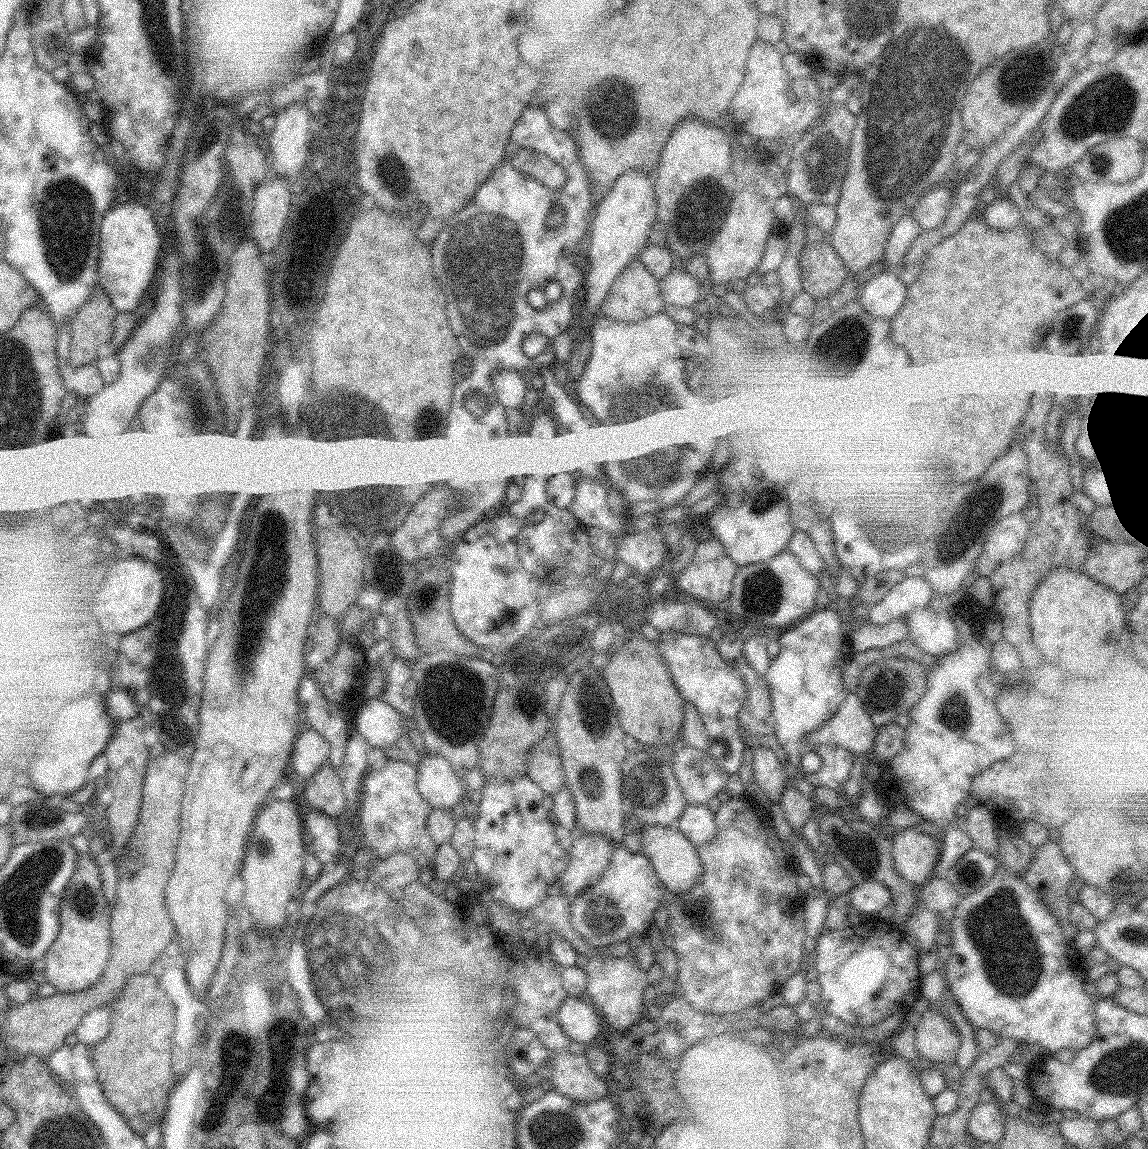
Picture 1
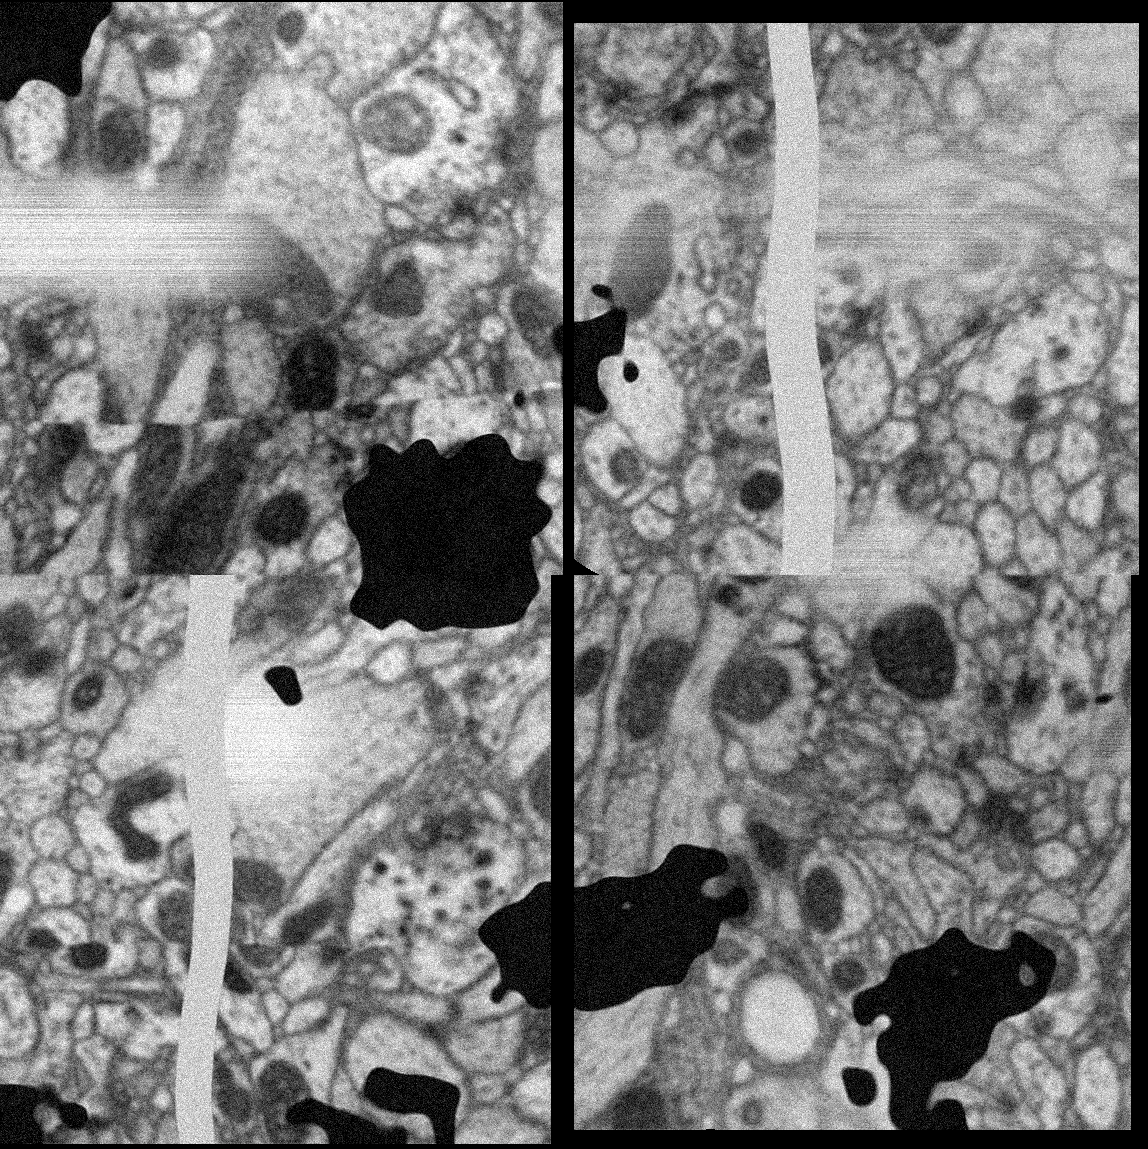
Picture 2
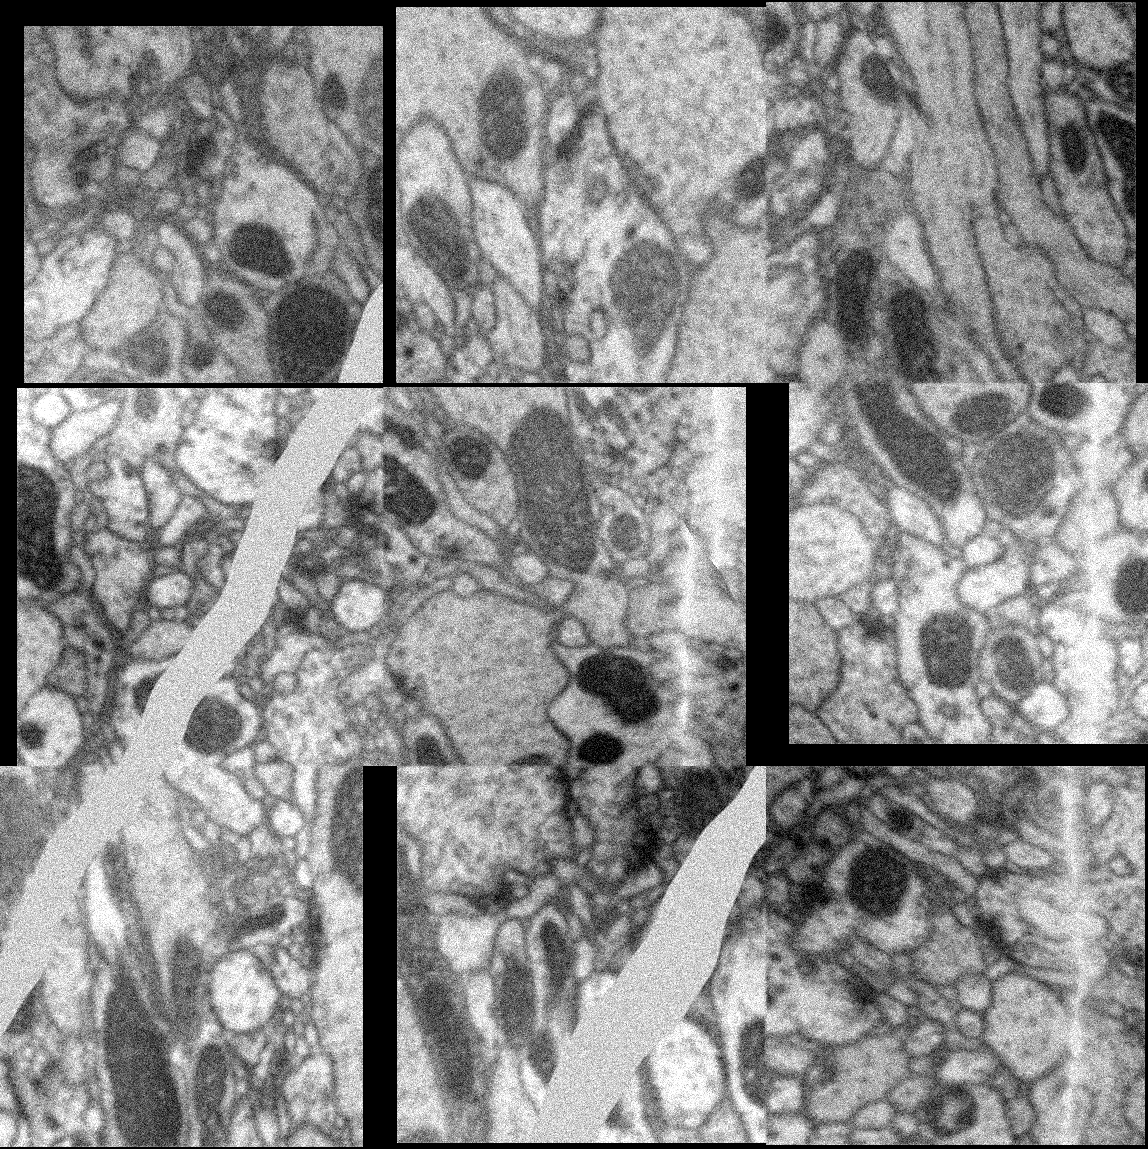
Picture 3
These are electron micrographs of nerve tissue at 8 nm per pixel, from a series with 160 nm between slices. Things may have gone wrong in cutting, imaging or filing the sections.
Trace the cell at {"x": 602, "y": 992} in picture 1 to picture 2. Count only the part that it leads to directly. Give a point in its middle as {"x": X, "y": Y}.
{"x": 1104, "y": 903}

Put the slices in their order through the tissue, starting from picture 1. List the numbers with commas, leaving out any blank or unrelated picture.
1, 3, 2

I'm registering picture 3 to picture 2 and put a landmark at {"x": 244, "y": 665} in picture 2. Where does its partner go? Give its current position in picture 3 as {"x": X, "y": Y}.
{"x": 577, "y": 569}

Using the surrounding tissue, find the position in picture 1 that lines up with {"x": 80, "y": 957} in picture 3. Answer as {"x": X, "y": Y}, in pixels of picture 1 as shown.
{"x": 318, "y": 533}

